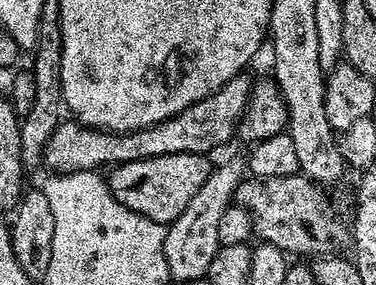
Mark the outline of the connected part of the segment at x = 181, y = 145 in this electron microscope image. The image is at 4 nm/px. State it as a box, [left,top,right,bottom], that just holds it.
[44,73,251,173]

